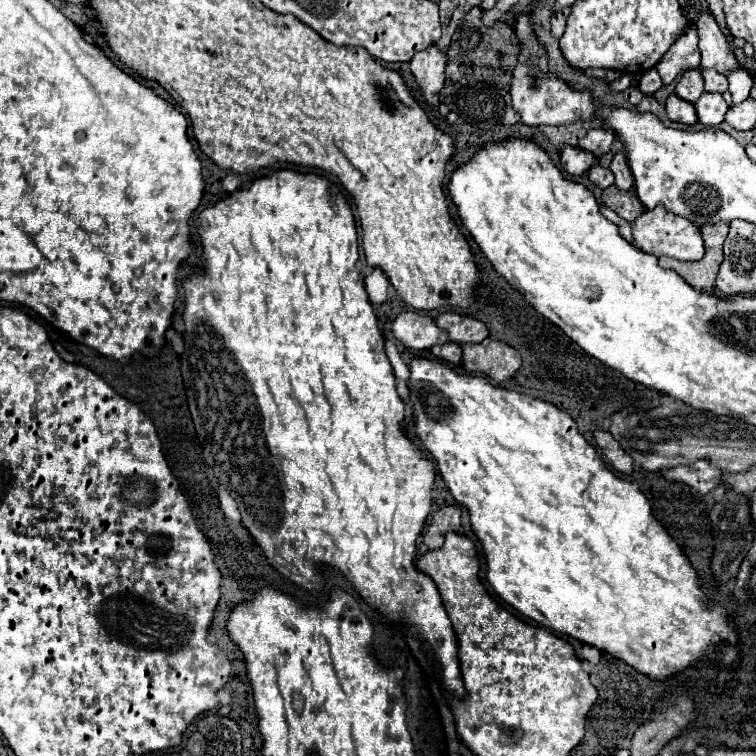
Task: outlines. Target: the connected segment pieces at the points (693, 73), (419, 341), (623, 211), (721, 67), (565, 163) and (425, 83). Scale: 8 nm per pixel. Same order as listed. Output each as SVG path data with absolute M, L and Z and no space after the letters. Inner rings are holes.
M686 70L674 88L674 94L688 102L696 102L702 92L704 92L704 82L700 70Z
M400 312L392 324L392 334L408 350L428 350L434 344L448 342L448 336L436 328L434 320L420 312Z
M610 186L602 192L602 202L626 222L634 222L644 212L644 204L638 200L634 188L620 190L616 186Z
M700 14L698 20L694 22L700 34L700 42L698 42L698 50L700 50L700 58L702 58L702 68L714 68L720 74L728 74L732 70L738 70L740 64L734 56L734 52L730 50L722 30L718 28L716 20L712 14Z
M566 146L560 156L562 168L572 176L580 176L580 174L588 172L592 168L594 160L596 158L592 156L592 152L586 152L582 148L572 148L572 146Z
M430 46L424 52L418 52L410 62L410 70L412 70L416 82L420 84L422 94L430 106L440 104L438 94L444 88L446 62L448 62L448 56L442 50L438 50L436 46Z

